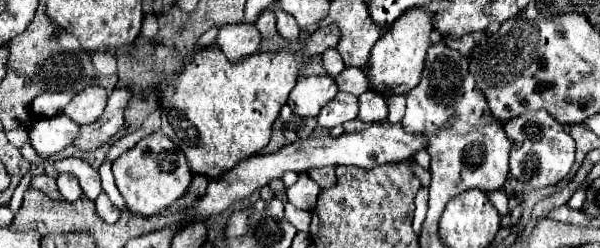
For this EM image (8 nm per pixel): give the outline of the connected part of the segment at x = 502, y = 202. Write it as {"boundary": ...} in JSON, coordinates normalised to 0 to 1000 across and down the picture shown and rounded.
{"boundary":[[[822,770],[822,778],[815,786],[815,810],[818,810],[818,819],[822,819],[822,835],[832,851],[832,867],[835,867],[835,875],[842,875],[842,867],[848,859],[842,770]]]}

